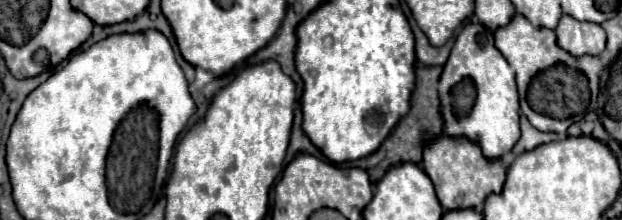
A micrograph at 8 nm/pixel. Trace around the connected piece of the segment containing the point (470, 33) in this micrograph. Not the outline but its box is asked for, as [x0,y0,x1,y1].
[440,21,520,157]

